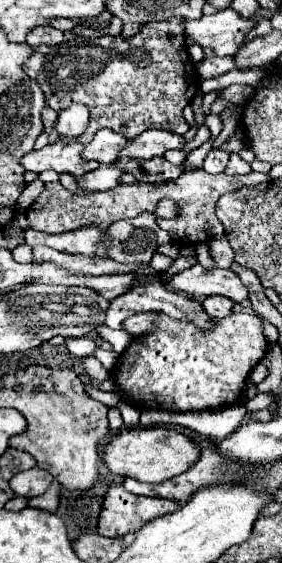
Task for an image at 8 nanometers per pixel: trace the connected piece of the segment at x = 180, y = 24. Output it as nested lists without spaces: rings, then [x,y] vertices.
[[[175,17],[153,21],[129,39],[103,35],[97,39],[77,37],[67,41],[59,51],[47,55],[37,81],[51,109],[61,111],[71,103],[85,103],[91,109],[89,125],[79,137],[81,143],[91,141],[93,133],[103,127],[127,139],[147,129],[185,135],[189,125],[183,119],[183,109],[199,91],[197,69],[187,53],[184,20]]]

